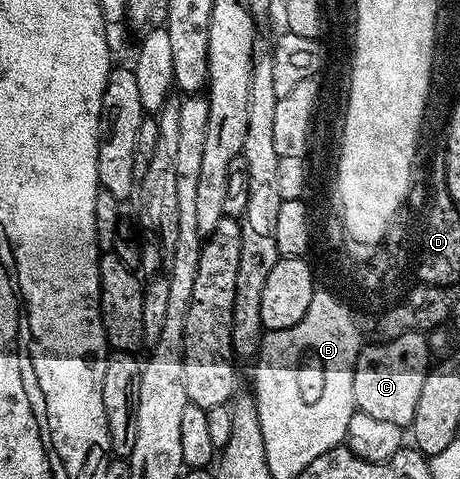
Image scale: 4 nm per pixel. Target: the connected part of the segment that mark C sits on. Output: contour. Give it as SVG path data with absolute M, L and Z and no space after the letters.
M409 330L394 339L378 340L375 346L363 345L358 352L352 376L352 392L355 407L361 413L373 416L375 420L384 420L391 424L409 427L412 416L416 416L416 403L420 400L420 391L424 388L426 375L432 369L430 362L430 346L426 343L427 335L420 330Z

